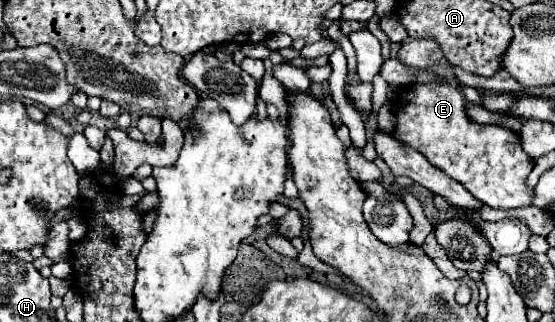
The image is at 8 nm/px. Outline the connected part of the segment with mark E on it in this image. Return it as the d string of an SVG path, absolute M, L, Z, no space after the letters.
M405 38L401 42L399 52L397 52L397 60L403 62L405 66L409 66L409 68L415 68L415 70L433 70L439 76L439 80L425 82L425 84L415 82L415 84L409 84L409 86L401 86L397 90L397 96L391 100L395 120L397 120L393 136L399 142L403 142L403 144L411 146L413 150L421 152L433 166L441 168L447 176L461 182L485 206L499 208L499 210L531 206L533 198L535 198L535 192L533 192L533 188L527 186L527 176L533 170L533 158L529 158L521 150L521 138L515 132L511 132L503 126L477 124L467 116L467 98L463 94L461 82L453 74L453 66L445 60L445 54L443 54L441 46L437 46L437 42L433 38Z

